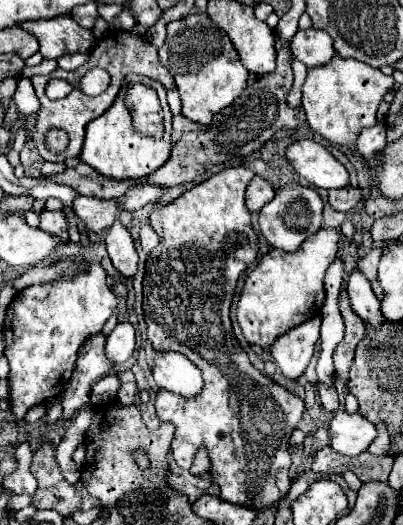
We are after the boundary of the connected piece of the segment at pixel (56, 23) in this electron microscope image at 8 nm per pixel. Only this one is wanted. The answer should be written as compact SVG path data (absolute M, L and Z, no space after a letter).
M56 16L56 20L34 20L32 24L20 24L40 40L40 54L44 58L58 60L64 54L92 52L96 38L92 30L82 28L70 16Z

